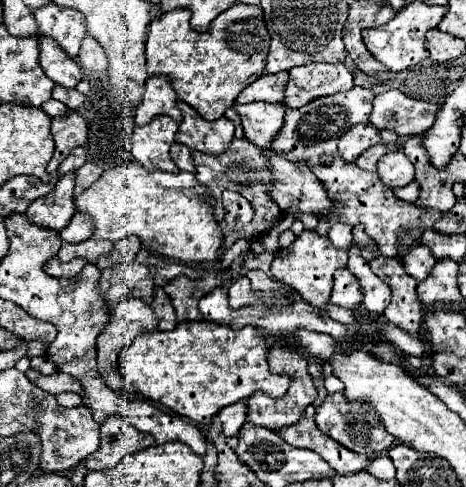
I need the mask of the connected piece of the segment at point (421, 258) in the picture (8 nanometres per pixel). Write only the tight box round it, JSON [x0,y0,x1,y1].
[402,244,436,282]

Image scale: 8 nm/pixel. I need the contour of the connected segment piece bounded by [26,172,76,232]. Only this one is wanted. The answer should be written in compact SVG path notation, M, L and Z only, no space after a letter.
M74 172L62 176L50 194L34 200L26 210L26 218L32 224L38 224L46 230L60 232L76 212L72 190L74 190Z

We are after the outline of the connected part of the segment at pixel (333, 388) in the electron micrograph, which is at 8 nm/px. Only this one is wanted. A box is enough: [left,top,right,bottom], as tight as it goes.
[324,364,344,394]

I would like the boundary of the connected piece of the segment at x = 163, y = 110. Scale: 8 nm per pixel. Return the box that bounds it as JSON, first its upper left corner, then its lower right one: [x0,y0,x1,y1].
[134,76,182,126]

